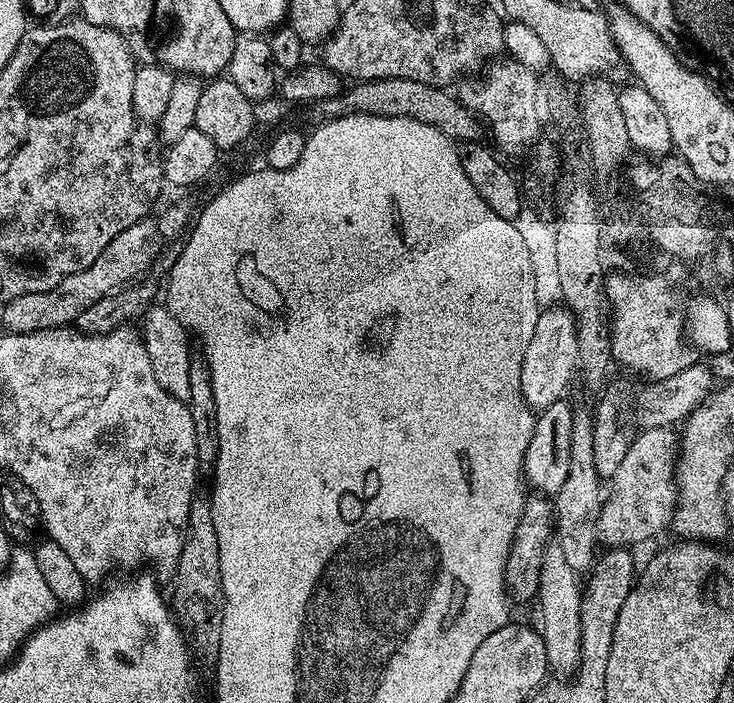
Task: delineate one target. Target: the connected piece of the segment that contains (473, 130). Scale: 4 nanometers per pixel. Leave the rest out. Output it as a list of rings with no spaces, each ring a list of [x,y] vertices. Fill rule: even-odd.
[[[392,78],[359,81],[348,92],[338,96],[333,95],[327,101],[328,114],[331,119],[348,116],[374,117],[406,117],[422,122],[424,125],[434,126],[445,137],[454,142],[467,142],[481,137],[482,124],[479,117],[473,115],[462,100],[453,98],[445,89],[434,88],[414,79]]]

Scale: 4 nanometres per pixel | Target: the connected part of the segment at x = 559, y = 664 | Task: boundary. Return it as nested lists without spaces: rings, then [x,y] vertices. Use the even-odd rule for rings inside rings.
[[[549,546],[542,562],[542,578],[538,593],[538,605],[540,604],[538,631],[545,642],[549,669],[553,673],[558,672],[562,678],[571,677],[580,663],[581,595],[581,577],[570,568],[566,562],[566,555],[559,546]]]

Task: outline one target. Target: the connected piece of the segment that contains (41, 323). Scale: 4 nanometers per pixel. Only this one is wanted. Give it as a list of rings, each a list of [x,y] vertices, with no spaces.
[[[152,218],[140,220],[134,226],[122,230],[102,254],[86,270],[62,278],[53,290],[39,291],[38,294],[24,294],[11,297],[2,310],[2,324],[7,333],[37,332],[38,329],[61,328],[71,325],[78,315],[96,304],[100,298],[123,289],[127,280],[132,280],[152,260],[156,252],[156,224]]]

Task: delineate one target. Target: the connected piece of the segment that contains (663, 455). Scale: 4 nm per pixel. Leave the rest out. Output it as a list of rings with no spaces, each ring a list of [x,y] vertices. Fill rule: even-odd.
[[[650,428],[641,431],[640,437],[631,441],[622,464],[610,479],[612,489],[607,489],[597,522],[599,543],[608,548],[633,546],[639,540],[648,540],[667,529],[672,522],[676,506],[674,477],[678,461],[678,448],[668,428]]]

